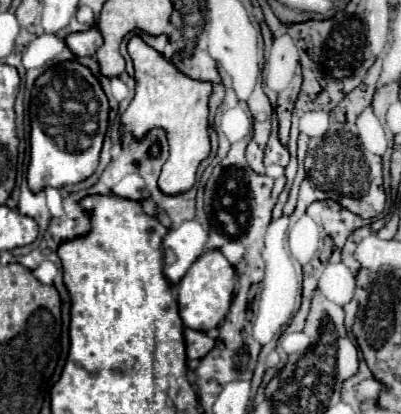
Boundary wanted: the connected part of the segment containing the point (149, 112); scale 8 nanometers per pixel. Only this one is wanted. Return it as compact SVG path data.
M138 34L130 38L128 52L136 70L136 96L120 118L122 134L142 138L150 128L164 128L170 140L170 158L160 172L158 186L166 194L186 192L196 182L196 170L200 162L210 154L208 100L212 94L212 82L194 80L182 74L172 60L164 58L158 50L148 46Z

